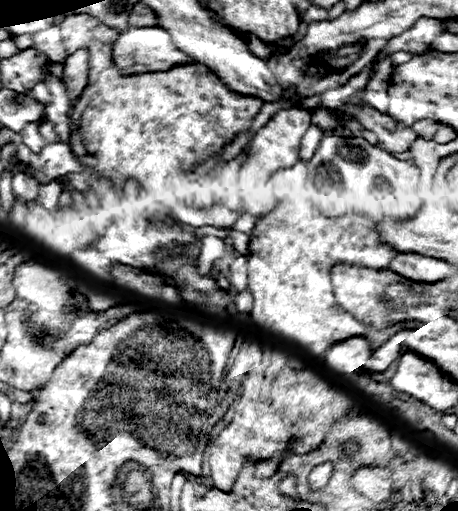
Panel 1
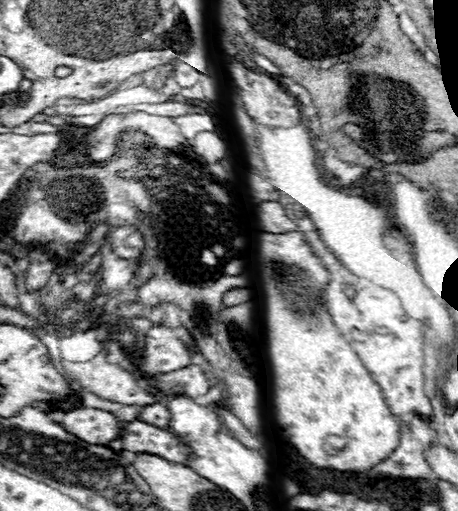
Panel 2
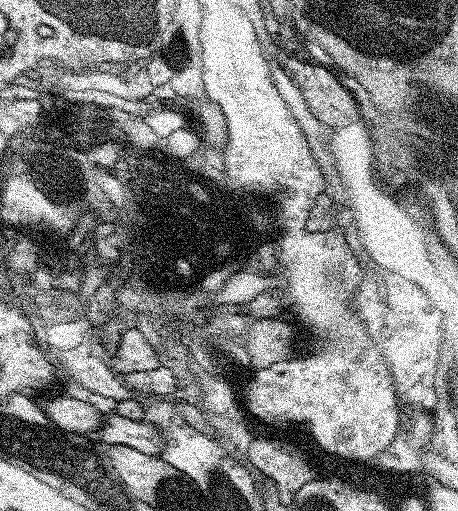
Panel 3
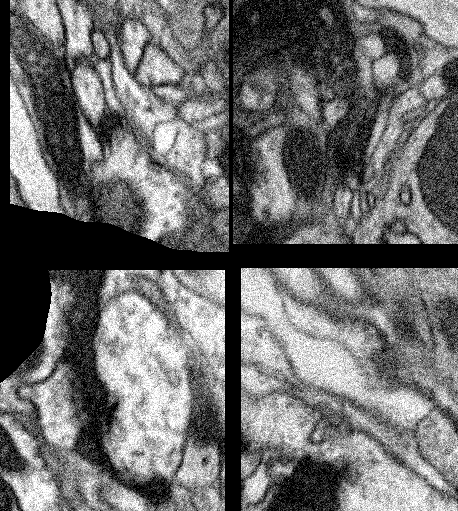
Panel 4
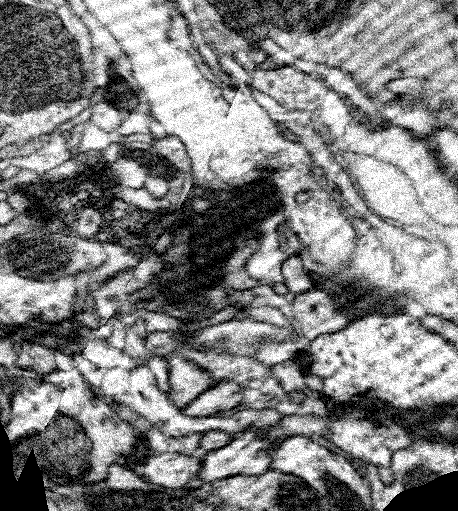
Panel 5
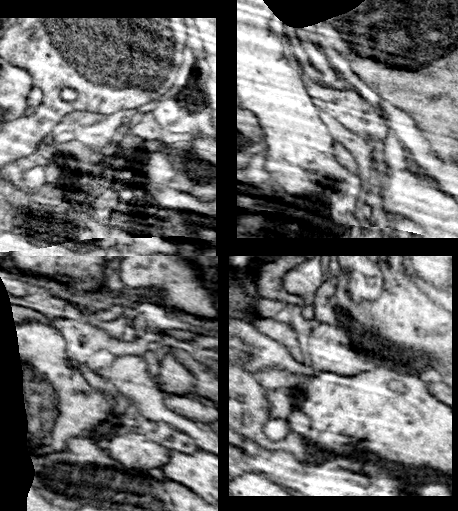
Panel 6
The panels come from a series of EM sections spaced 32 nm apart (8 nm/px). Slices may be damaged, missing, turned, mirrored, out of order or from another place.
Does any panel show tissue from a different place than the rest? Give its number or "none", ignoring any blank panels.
1

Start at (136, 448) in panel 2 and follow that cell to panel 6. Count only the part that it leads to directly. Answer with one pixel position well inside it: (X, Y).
(339, 487)

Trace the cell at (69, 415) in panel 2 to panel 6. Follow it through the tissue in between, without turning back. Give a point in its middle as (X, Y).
(132, 450)

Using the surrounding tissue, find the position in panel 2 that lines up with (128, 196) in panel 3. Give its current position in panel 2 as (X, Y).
(151, 194)

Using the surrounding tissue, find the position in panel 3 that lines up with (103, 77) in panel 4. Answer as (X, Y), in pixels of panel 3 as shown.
(100, 403)

